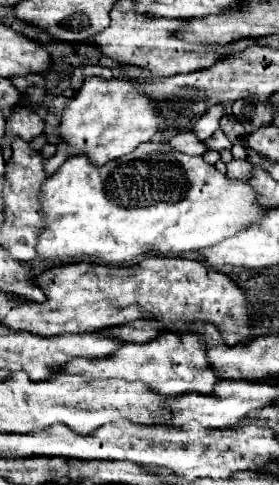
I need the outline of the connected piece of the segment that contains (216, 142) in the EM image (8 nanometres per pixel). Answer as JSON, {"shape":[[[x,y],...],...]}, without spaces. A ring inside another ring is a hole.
{"shape":[[[216,130],[208,140],[204,140],[204,144],[206,144],[208,150],[226,150],[226,148],[230,150],[232,148],[230,140],[224,136],[222,130]]]}

